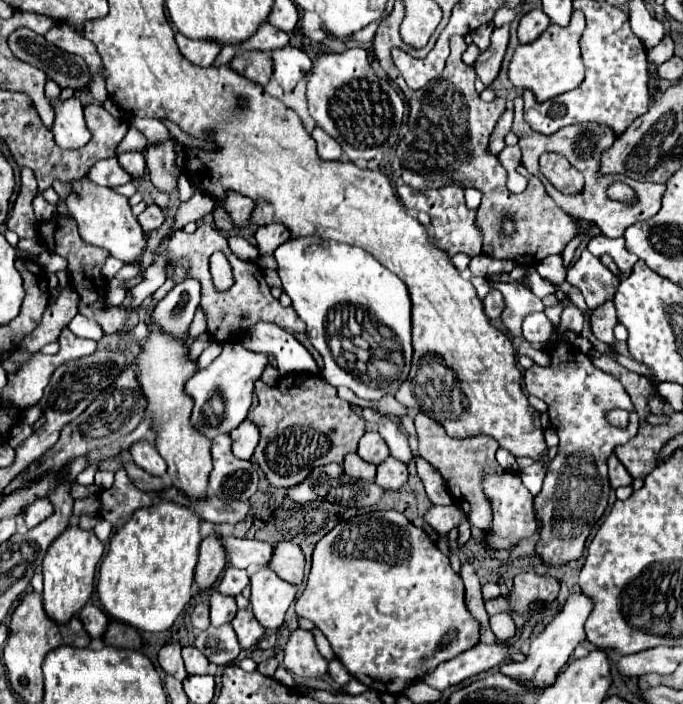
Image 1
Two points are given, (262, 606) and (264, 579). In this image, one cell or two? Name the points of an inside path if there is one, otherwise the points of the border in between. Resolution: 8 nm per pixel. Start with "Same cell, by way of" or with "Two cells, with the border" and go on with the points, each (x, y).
Same cell, by way of (260, 592)

